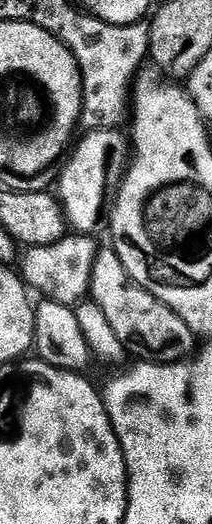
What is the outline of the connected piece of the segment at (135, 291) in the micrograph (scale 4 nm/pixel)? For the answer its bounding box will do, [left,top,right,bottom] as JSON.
[89,247,196,363]

